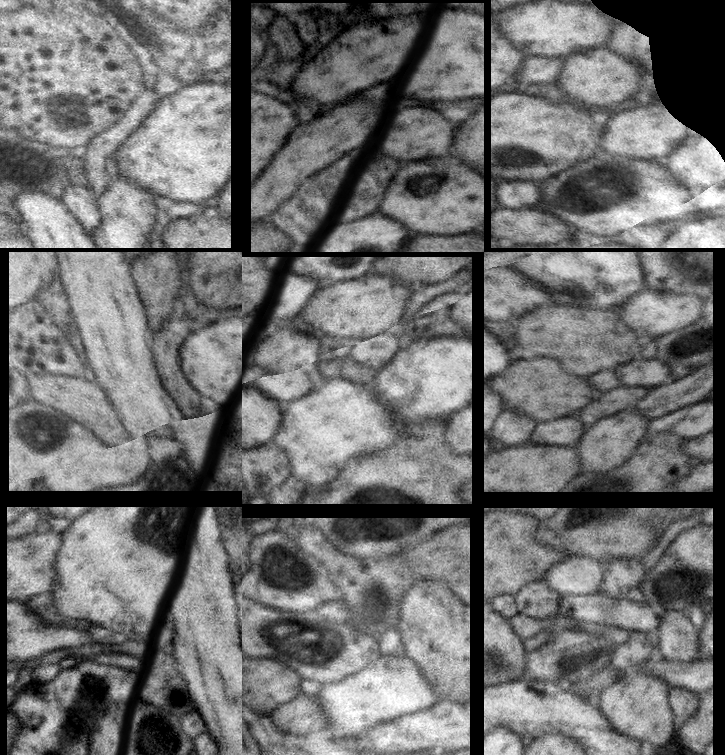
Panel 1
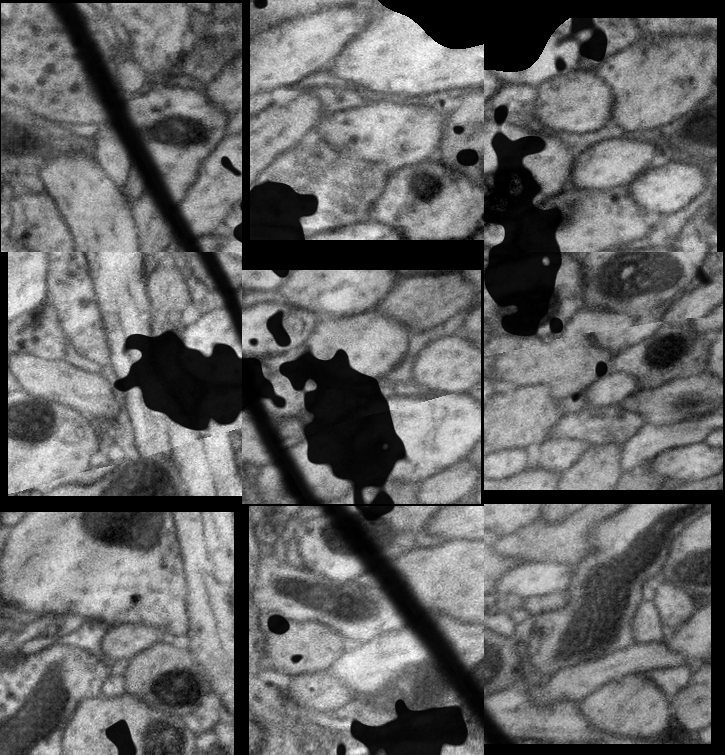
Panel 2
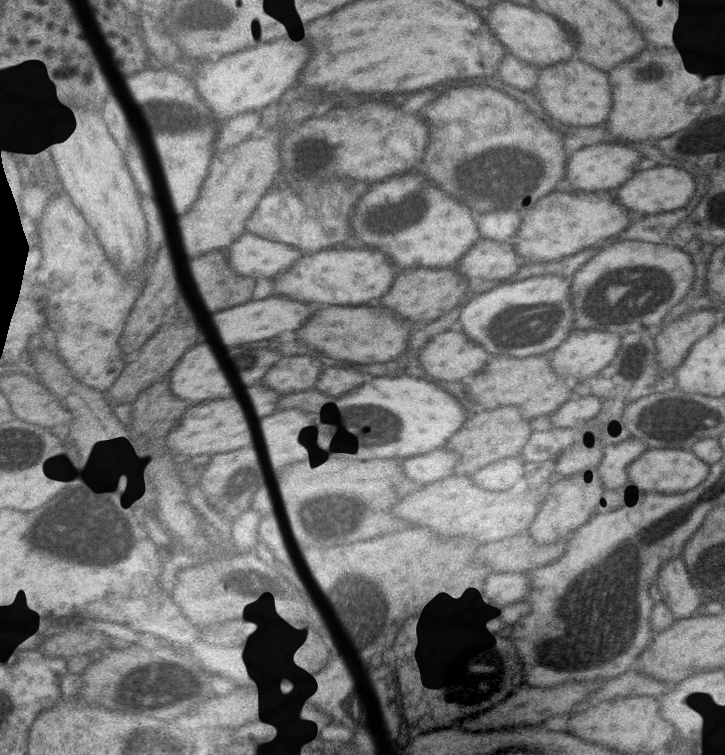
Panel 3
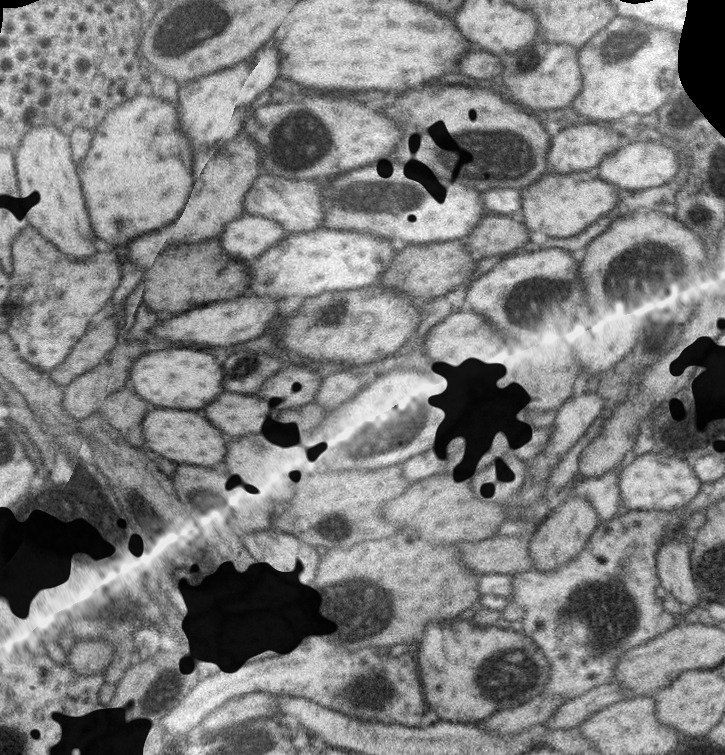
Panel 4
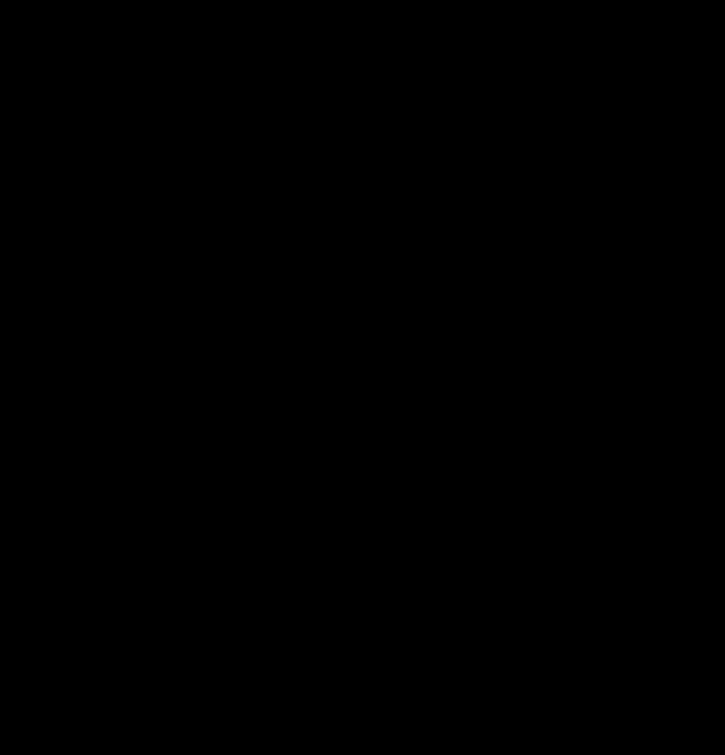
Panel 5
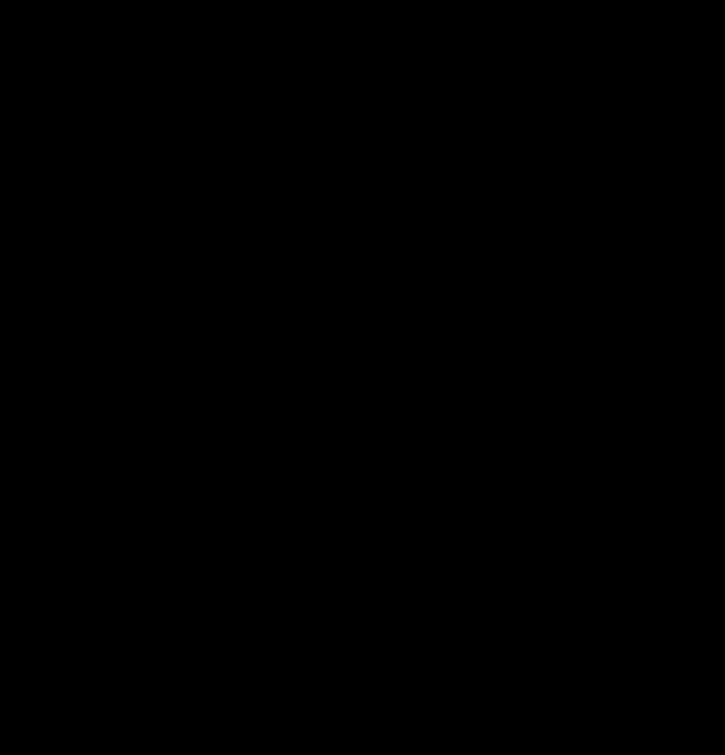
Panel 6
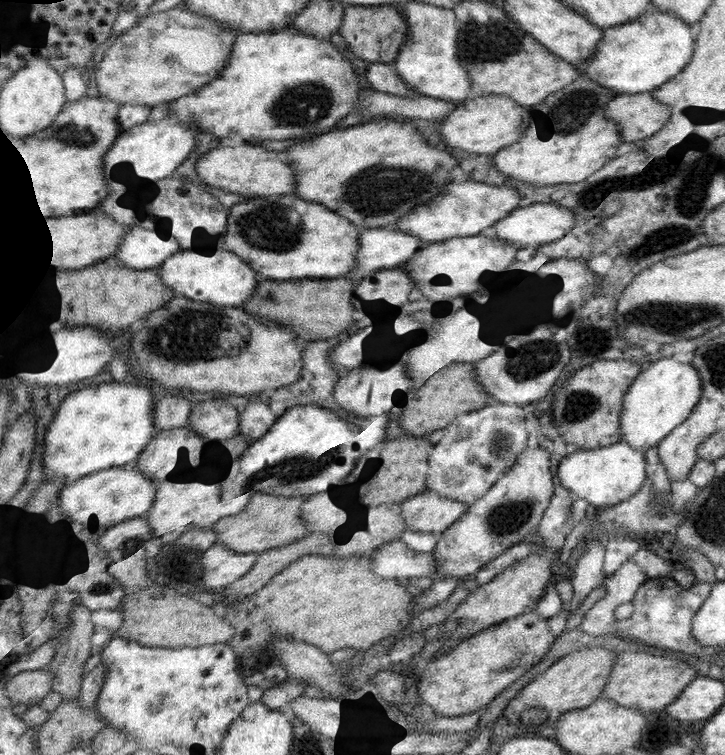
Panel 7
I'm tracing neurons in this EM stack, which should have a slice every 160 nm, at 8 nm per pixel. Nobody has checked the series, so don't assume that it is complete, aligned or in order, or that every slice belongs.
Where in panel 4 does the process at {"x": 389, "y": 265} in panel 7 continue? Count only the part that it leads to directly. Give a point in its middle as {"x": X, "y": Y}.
{"x": 498, "y": 202}

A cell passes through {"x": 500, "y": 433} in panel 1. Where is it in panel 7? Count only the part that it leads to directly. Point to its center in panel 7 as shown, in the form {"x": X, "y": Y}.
{"x": 428, "y": 513}

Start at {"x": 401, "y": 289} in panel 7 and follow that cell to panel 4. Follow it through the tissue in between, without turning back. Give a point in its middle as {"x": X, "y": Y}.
{"x": 495, "y": 235}

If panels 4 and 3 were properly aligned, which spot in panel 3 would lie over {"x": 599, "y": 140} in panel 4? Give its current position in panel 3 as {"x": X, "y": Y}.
{"x": 597, "y": 168}

